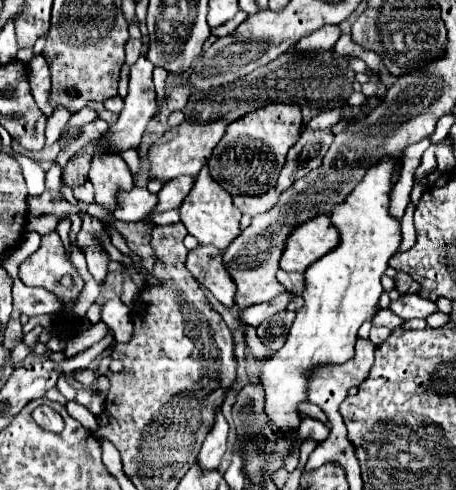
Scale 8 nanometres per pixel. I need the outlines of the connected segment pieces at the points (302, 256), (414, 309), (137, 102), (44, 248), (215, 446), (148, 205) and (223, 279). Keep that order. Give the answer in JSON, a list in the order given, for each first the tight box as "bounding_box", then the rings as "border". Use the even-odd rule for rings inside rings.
[{"bounding_box":[279,216,339,272],"border":[[[315,216],[313,220],[295,226],[293,232],[287,236],[279,266],[287,272],[305,272],[309,264],[335,248],[337,240],[339,234],[335,232],[327,216]]]},{"bounding_box":[389,294,437,320],"border":[[[403,294],[399,300],[393,300],[389,304],[389,310],[403,320],[411,320],[411,318],[427,318],[431,312],[437,310],[437,306],[435,302],[423,300],[417,294],[407,294],[407,296]]]},{"bounding_box":[111,54,157,152],"border":[[[147,54],[139,56],[139,60],[131,66],[125,108],[119,114],[119,120],[111,126],[111,144],[115,144],[119,152],[139,146],[149,120],[157,112],[157,94],[151,72],[153,64]]]},{"bounding_box":[19,232,85,316],"border":[[[49,232],[41,236],[41,246],[19,266],[19,278],[27,286],[41,286],[53,292],[59,298],[65,316],[69,314],[69,310],[75,308],[75,298],[81,294],[85,286],[81,274],[69,260],[57,232]],[[65,274],[73,276],[75,282],[73,288],[65,288],[59,284],[61,276]]]},{"bounding_box":[199,408,229,470],"border":[[[221,408],[215,410],[215,424],[211,428],[211,432],[207,434],[203,448],[199,452],[199,464],[203,470],[211,470],[217,468],[225,450],[227,450],[227,432],[229,432],[229,424],[221,412]]]},{"bounding_box":[113,186,157,222],"border":[[[133,186],[131,190],[119,190],[117,208],[113,216],[123,222],[139,222],[155,208],[155,204],[157,196],[151,194],[147,188]]]},{"bounding_box":[187,246,235,308],"border":[[[197,246],[191,250],[187,254],[187,270],[221,304],[229,308],[233,306],[235,284],[221,262],[221,252],[215,246]]]}]

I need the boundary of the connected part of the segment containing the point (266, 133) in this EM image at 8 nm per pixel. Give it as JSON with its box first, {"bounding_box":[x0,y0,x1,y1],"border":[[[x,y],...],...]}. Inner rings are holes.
{"bounding_box":[207,102,301,196],"border":[[[269,102],[257,110],[247,112],[245,116],[233,120],[227,126],[221,144],[215,146],[215,154],[211,154],[207,162],[211,176],[233,196],[235,194],[253,196],[265,192],[277,180],[287,150],[299,138],[299,128],[301,128],[301,108],[297,104]]]}

